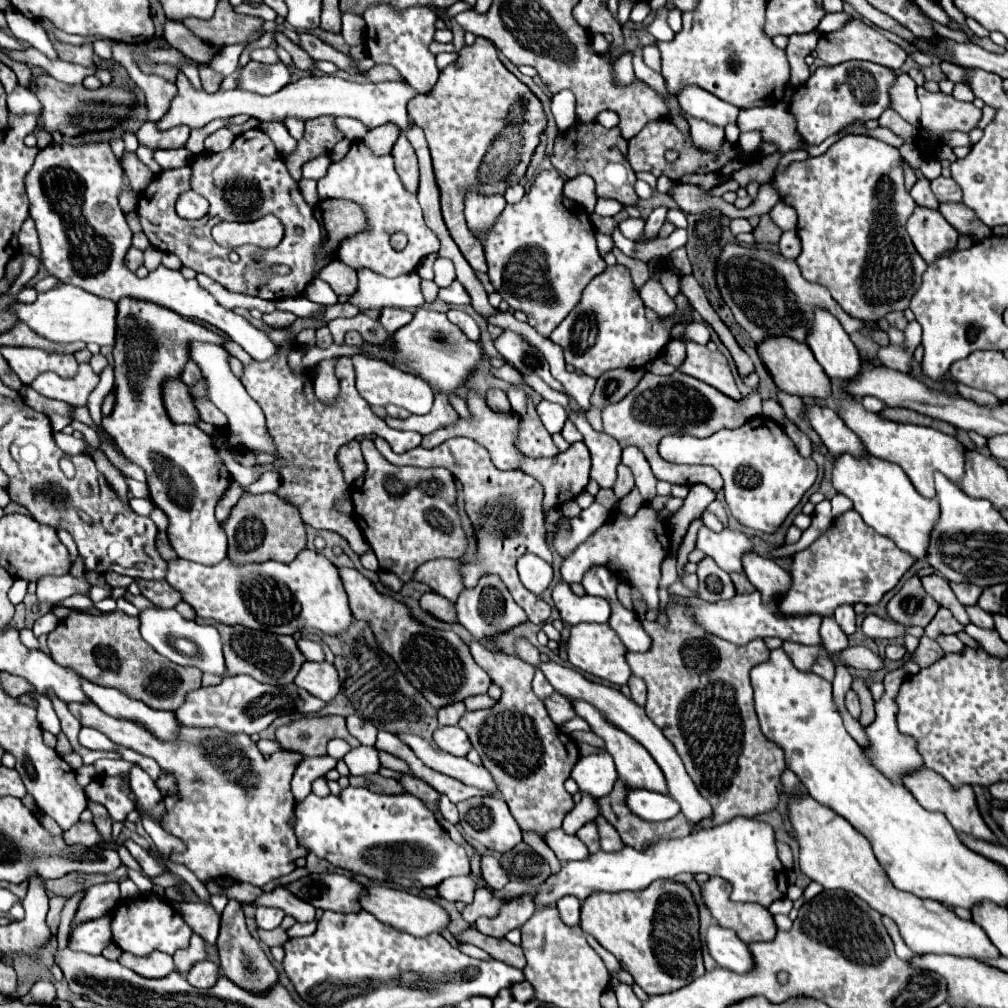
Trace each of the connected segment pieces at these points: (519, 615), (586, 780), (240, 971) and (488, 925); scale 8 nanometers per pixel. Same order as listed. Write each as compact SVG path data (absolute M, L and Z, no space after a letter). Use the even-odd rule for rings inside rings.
M484 576L480 578L480 584L470 590L462 590L458 602L456 602L456 612L458 612L458 622L490 652L502 652L492 640L498 634L508 632L510 628L516 628L518 624L526 622L526 612L512 600L508 588L500 584L498 576Z
M600 752L582 756L572 770L572 778L580 786L580 792L602 798L612 790L618 774L612 756L608 752Z
M230 900L228 906L222 912L222 924L220 924L220 936L218 936L218 956L220 956L220 968L222 974L232 980L236 986L254 992L254 994L264 994L268 992L274 984L278 984L278 970L270 964L266 958L264 950L260 948L260 942L252 938L252 934L246 928L244 922L244 912L240 902Z
M520 896L504 904L494 918L480 918L474 922L474 926L486 936L504 938L510 930L520 928L534 914L534 910L536 910L534 900L530 896Z

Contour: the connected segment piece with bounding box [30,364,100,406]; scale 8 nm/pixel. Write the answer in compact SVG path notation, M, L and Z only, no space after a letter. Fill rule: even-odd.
M78 364L78 372L72 378L60 378L52 372L46 372L40 374L30 386L46 398L62 400L72 406L84 406L90 392L96 388L98 380L98 374L92 372L88 364Z

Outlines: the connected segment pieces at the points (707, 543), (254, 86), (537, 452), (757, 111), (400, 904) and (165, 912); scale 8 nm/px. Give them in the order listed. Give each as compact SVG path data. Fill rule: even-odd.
M702 526L698 530L698 548L716 560L716 564L726 572L742 572L742 554L754 550L752 542L738 530L724 528L722 532L712 532Z
M248 62L246 68L242 68L242 90L252 90L256 94L274 94L282 90L286 84L290 84L292 70L284 62L276 64L260 64L260 62Z
M526 396L526 414L520 418L520 432L514 444L521 453L532 458L553 457L560 452L548 430L542 426L530 396Z
M784 102L740 110L738 128L740 132L760 130L762 138L778 144L780 152L796 150L802 144L800 136L796 136L796 120L788 116L788 106Z
M364 886L364 892L360 894L360 906L374 914L378 920L382 920L384 924L390 924L394 928L400 928L412 936L428 936L432 932L440 932L446 930L448 924L448 914L444 908L440 908L434 900L428 898L420 898L420 896L412 896L408 892L402 890L394 890L388 886Z
M140 894L134 900L120 900L120 904L112 910L112 942L134 956L146 956L154 950L174 954L180 948L188 948L192 928L184 922L184 918L176 912L176 908L156 894Z

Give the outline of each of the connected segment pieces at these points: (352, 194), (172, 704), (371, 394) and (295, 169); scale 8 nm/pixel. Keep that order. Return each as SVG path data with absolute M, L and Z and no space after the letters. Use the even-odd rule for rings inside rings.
M362 142L352 144L350 152L340 162L330 164L328 174L318 180L318 198L348 198L366 210L370 230L344 240L338 252L338 258L354 270L368 268L380 276L396 278L400 274L414 272L422 258L426 258L432 252L438 252L440 248L436 234L426 226L422 218L416 194L408 192L396 176L392 156L372 156L372 152L368 152L368 148L364 148ZM394 232L404 232L408 236L408 246L402 252L390 246L390 236Z
M122 610L104 616L70 614L54 632L48 634L48 648L56 664L68 666L90 682L116 688L158 710L176 710L184 702L186 694L200 688L202 682L198 668L180 668L150 648L140 636L140 620Z
M352 356L352 362L356 368L356 390L370 406L396 404L396 406L406 408L410 414L420 414L420 416L428 414L432 410L434 392L424 380L404 374L404 372L392 368L390 364L386 364L382 360L368 358L368 356Z
M318 116L314 120L306 120L302 140L298 142L296 150L284 158L286 168L294 180L301 180L302 166L308 160L320 154L330 154L336 142L344 138L344 134L336 128L334 120L334 116Z

